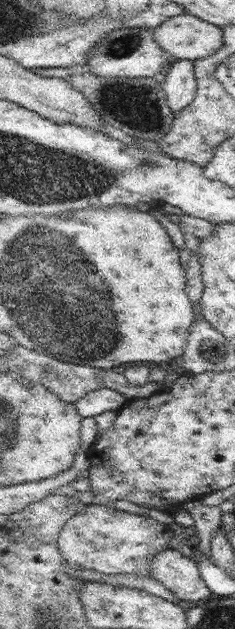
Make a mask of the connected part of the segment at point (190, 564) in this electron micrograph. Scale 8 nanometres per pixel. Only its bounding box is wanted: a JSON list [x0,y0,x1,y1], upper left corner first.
[152,547,215,601]

